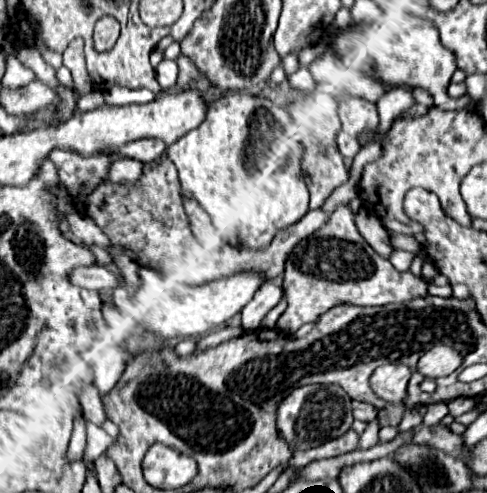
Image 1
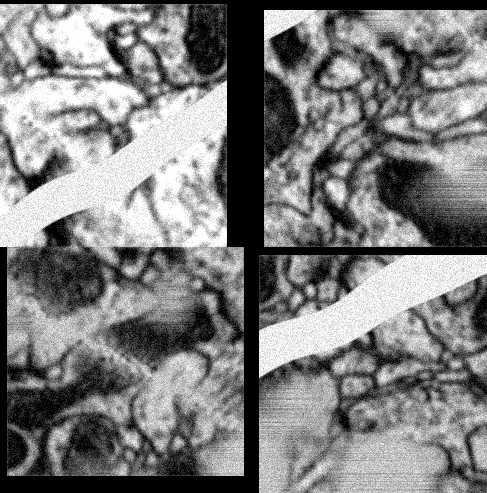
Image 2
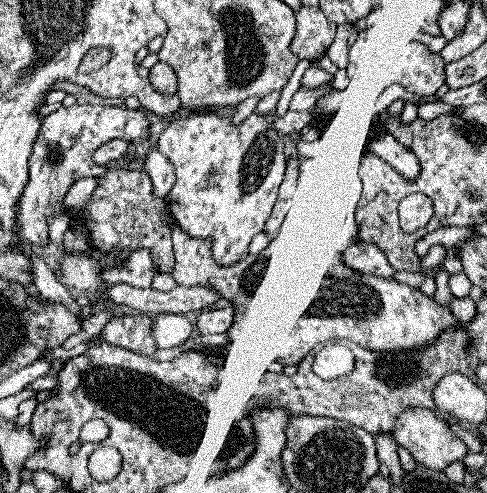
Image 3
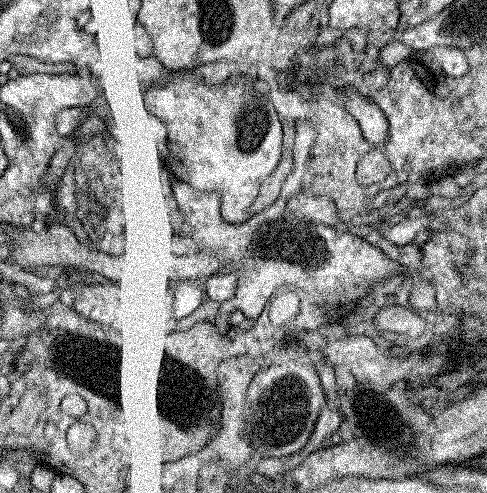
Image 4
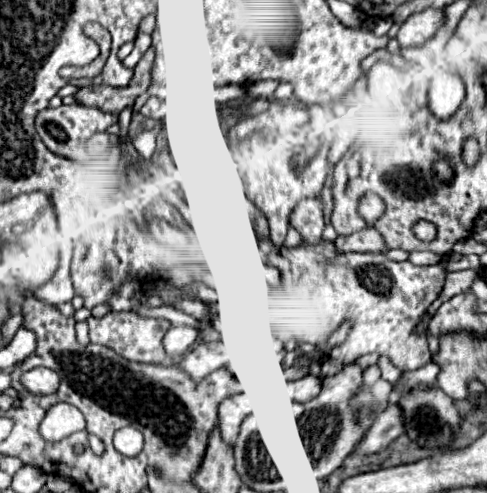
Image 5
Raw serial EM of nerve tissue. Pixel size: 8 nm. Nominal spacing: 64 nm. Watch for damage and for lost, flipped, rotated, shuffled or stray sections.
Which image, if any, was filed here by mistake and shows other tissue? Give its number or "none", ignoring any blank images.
none

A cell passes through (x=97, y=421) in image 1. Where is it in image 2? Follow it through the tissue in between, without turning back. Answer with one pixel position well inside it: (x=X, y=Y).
(x=338, y=192)

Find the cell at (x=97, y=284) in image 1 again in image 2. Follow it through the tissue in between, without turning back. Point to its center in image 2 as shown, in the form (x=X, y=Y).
(x=340, y=74)

